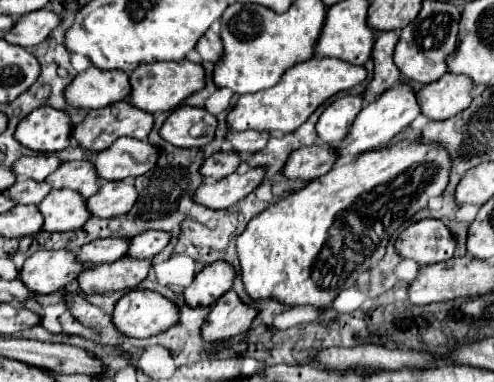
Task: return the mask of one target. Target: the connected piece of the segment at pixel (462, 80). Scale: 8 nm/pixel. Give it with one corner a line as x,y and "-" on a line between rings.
446,73
438,81
424,85
416,93
416,97
422,113
434,121
440,121
468,109
468,105
472,103
472,87
474,85
472,81
468,81
468,77

